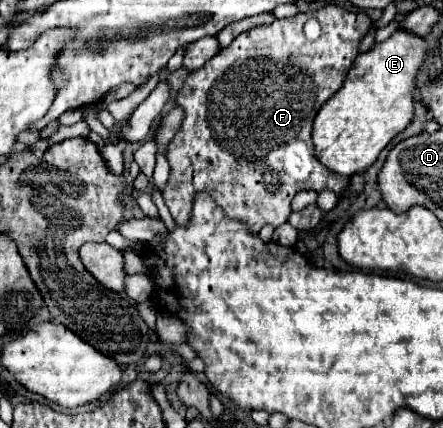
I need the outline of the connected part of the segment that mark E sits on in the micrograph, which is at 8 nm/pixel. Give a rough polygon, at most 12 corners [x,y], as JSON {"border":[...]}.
{"border":[[398,29],[354,59],[312,141],[364,173],[410,125],[424,39]]}

